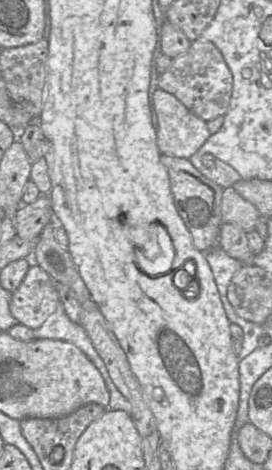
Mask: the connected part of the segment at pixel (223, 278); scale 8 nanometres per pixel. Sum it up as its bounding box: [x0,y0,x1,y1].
[205,246,244,327]

